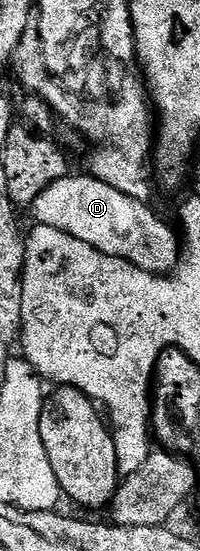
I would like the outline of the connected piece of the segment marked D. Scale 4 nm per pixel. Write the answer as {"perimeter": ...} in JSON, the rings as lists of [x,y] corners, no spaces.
{"perimeter":[[[68,174],[44,189],[29,207],[29,212],[36,225],[65,232],[99,252],[125,259],[143,271],[166,275],[180,262],[181,240],[153,208],[88,174]]]}

